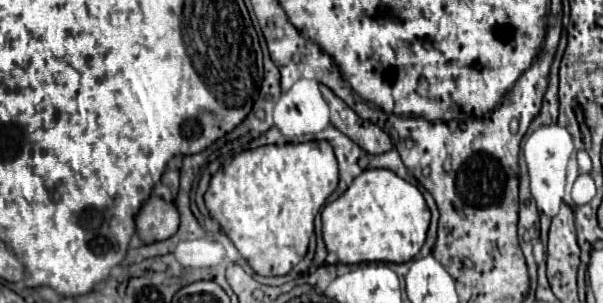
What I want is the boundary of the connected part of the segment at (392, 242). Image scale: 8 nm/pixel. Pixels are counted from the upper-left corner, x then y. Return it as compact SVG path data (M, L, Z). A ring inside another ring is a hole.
M388 169L363 170L340 198L326 204L322 210L322 238L326 250L334 252L342 264L408 262L420 252L426 240L428 224L430 224L430 210L420 190Z

